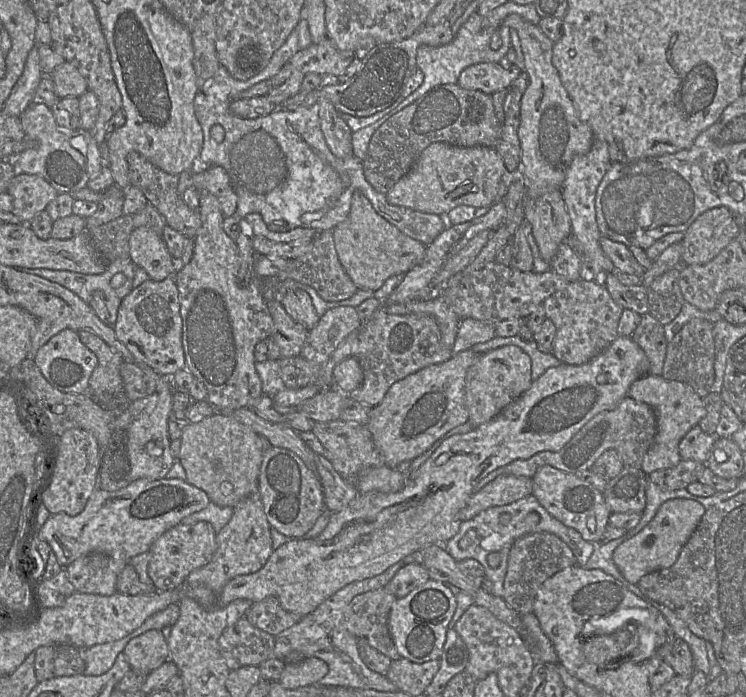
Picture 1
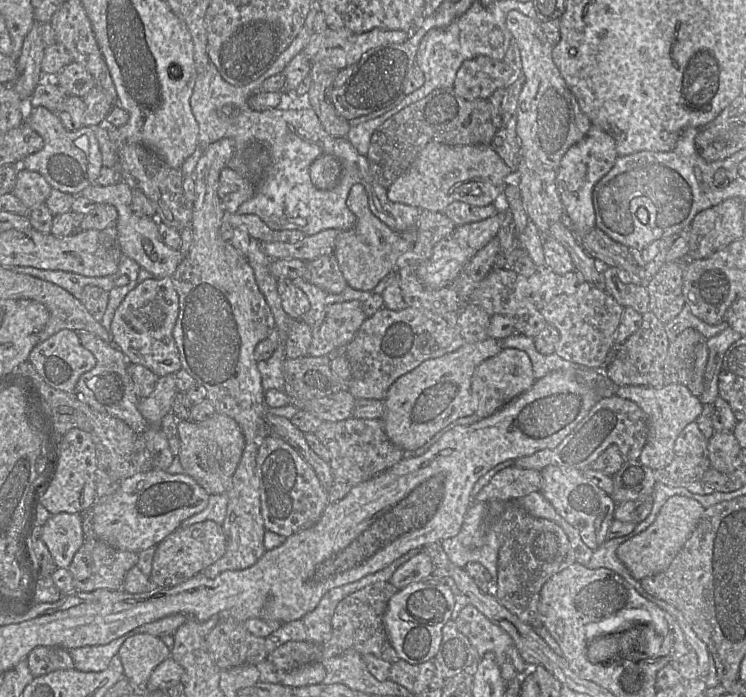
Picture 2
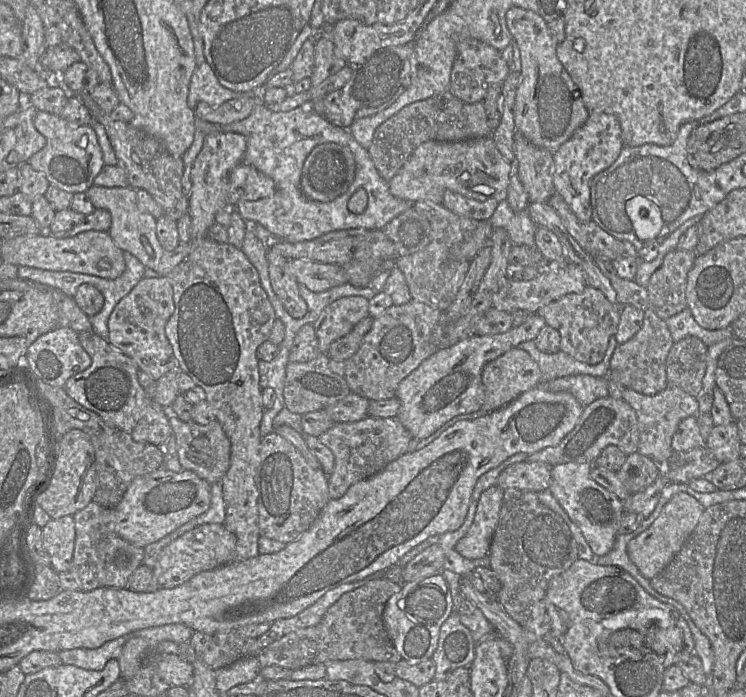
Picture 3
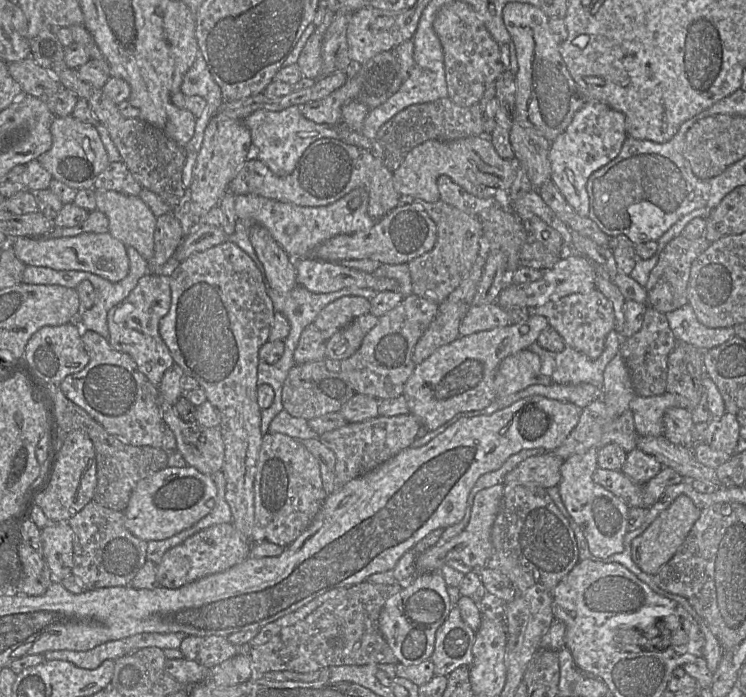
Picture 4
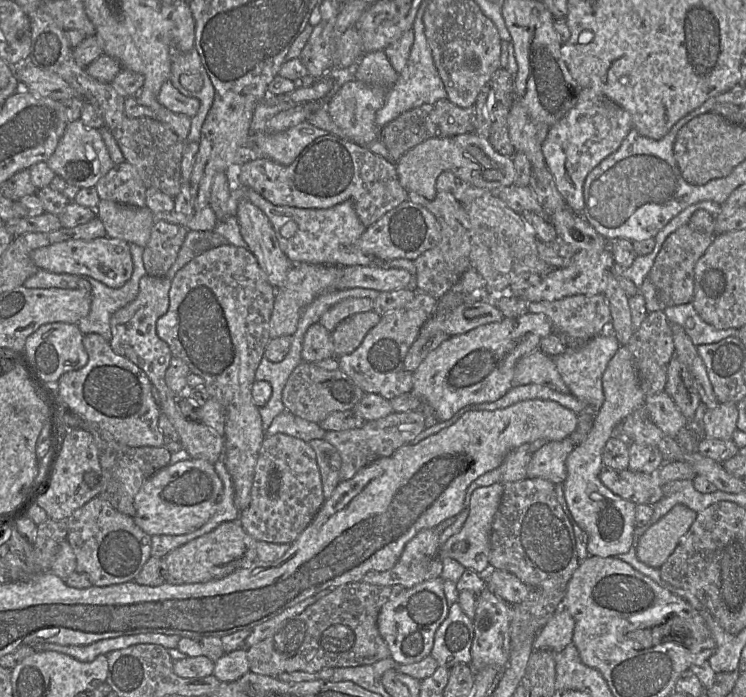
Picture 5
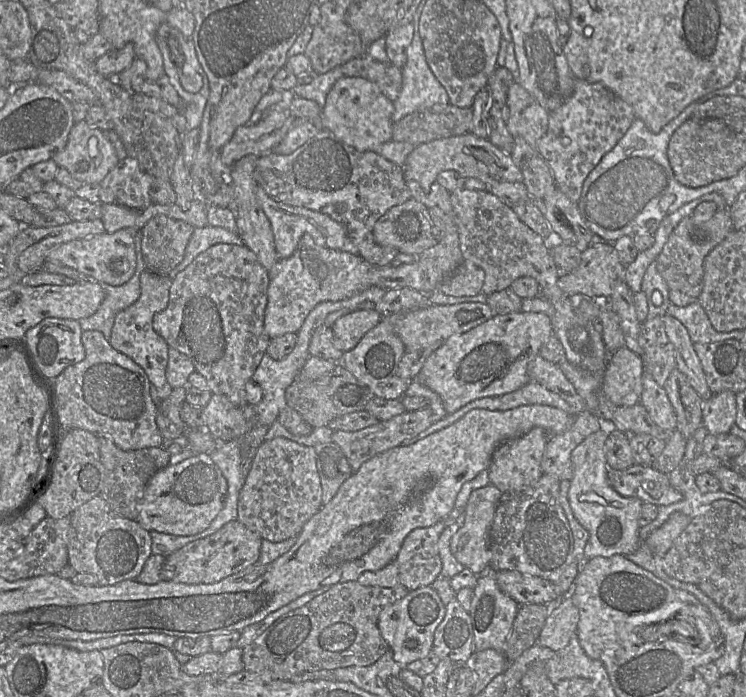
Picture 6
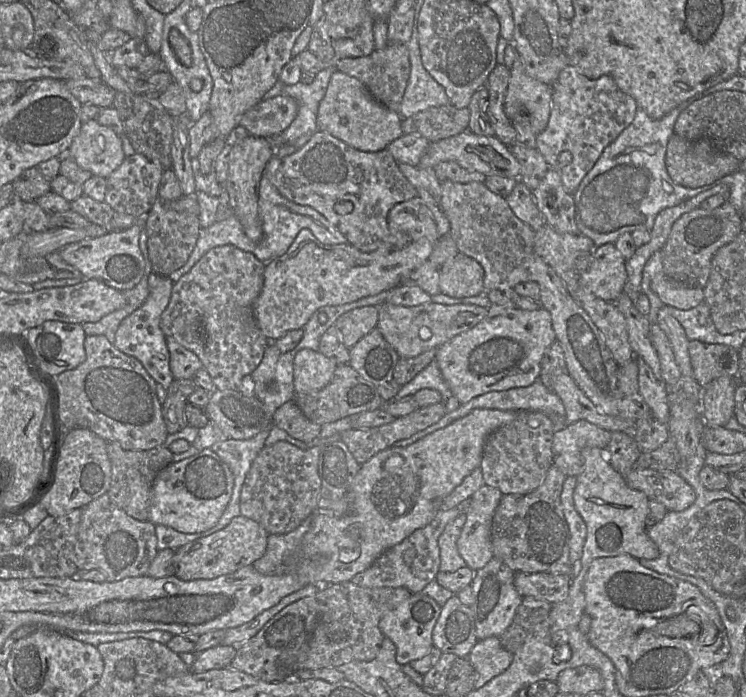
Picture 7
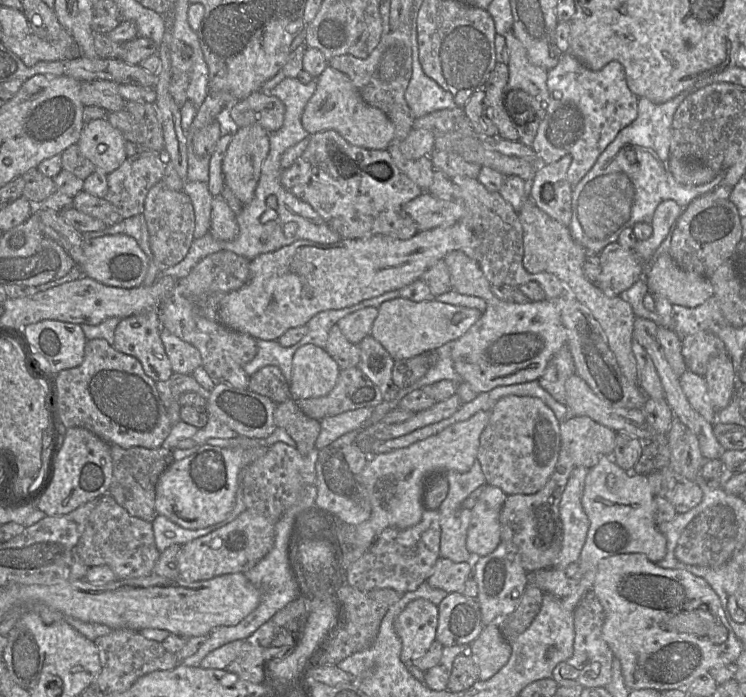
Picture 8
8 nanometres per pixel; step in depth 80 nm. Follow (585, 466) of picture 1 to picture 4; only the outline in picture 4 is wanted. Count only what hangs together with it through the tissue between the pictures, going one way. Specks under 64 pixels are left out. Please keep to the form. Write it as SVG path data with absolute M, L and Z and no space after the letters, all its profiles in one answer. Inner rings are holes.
M600 398L593 401L592 403L590 403L588 406L586 406L581 410L578 424L568 435L568 437L565 439L562 445L560 445L553 451L546 451L546 452L552 452L555 455L561 457L563 460L566 460L575 454L582 454L593 447L600 448L606 444L615 443L618 444L626 453L628 453L637 447L637 439L638 439L638 434L635 429L632 411L628 409L614 420L611 420L607 417L605 404Z

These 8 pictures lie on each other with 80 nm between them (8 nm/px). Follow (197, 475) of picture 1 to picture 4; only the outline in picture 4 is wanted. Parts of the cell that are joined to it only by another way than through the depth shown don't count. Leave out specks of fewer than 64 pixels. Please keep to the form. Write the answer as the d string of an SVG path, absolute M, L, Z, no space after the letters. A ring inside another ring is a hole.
M159 391L159 397L158 397L158 405L160 407L160 412L161 412L161 416L162 416L162 419L164 421L164 423L169 426L169 428L173 431L174 435L175 435L175 438L176 438L176 448L177 448L177 451L180 452L183 456L183 458L185 459L187 465L189 466L192 466L192 467L195 467L197 470L199 470L200 472L204 473L204 474L207 474L207 475L213 475L215 472L219 471L222 469L223 467L223 463L224 463L224 441L223 441L223 438L222 438L222 434L221 434L221 431L220 431L220 428L219 427L204 427L202 425L200 425L199 423L197 423L196 421L195 422L186 422L184 421L182 418L180 418L180 416L176 413L175 409L174 409L174 405L166 402L165 400L163 400L160 396L160 391Z

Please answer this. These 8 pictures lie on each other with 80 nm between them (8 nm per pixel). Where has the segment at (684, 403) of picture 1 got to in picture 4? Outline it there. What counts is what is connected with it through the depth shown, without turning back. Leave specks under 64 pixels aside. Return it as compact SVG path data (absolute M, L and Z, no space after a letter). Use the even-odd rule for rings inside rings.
M665 392L661 395L641 397L635 395L629 404L639 436L664 435L663 415L671 407L681 407L681 397Z

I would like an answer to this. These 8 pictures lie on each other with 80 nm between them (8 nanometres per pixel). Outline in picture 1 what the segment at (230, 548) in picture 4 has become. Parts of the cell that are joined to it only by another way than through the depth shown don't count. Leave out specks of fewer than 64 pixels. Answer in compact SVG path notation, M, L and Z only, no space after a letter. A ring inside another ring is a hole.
M210 522L179 523L158 537L149 549L148 573L158 591L173 590L182 585L188 575L211 561L217 544L216 532Z

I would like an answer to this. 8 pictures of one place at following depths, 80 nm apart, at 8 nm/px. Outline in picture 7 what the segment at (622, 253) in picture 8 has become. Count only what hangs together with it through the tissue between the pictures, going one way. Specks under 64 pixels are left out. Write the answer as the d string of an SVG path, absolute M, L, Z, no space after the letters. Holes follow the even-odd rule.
M614 243L593 249L590 266L579 275L579 282L592 294L609 302L626 292L626 259Z

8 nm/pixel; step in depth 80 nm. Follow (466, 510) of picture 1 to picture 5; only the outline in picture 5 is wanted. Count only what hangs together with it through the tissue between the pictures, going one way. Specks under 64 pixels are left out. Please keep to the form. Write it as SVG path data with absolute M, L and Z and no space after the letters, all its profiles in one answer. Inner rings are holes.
M570 437L546 441L533 453L527 467L527 478L543 478L554 484L563 483L567 477L566 459L575 446Z

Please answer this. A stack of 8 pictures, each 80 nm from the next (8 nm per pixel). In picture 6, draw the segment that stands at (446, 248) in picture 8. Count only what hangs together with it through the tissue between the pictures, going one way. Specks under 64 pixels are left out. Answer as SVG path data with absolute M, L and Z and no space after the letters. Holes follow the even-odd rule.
M305 233L293 254L268 272L269 286L264 315L264 331L270 339L297 333L310 311L319 303L341 301L374 286L371 274L380 266L372 265L359 255L320 247Z

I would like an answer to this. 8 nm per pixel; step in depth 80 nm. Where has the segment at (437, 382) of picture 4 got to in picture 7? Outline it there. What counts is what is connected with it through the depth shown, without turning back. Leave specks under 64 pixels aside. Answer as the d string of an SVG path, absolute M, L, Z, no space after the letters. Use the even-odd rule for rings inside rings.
M490 304L487 315L478 324L439 346L434 360L462 405L490 391L525 387L537 381L543 354L554 341L551 316L544 307L522 310Z

